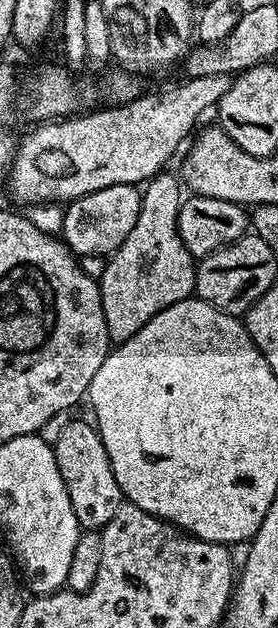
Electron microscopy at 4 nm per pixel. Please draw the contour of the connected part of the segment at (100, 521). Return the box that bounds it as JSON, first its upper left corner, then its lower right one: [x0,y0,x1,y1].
[52,420,124,531]

